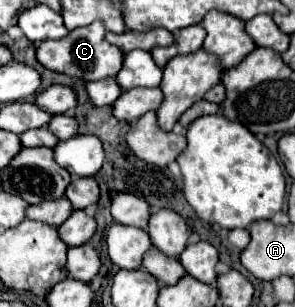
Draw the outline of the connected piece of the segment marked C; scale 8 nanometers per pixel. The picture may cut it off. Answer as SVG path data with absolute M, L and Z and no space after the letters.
M93 22L89 26L71 30L61 40L41 42L37 46L37 60L53 72L61 72L61 74L75 76L81 80L101 80L101 78L115 76L121 70L123 54L121 54L121 50L117 50L117 46L113 46L105 40L105 26L101 22Z

